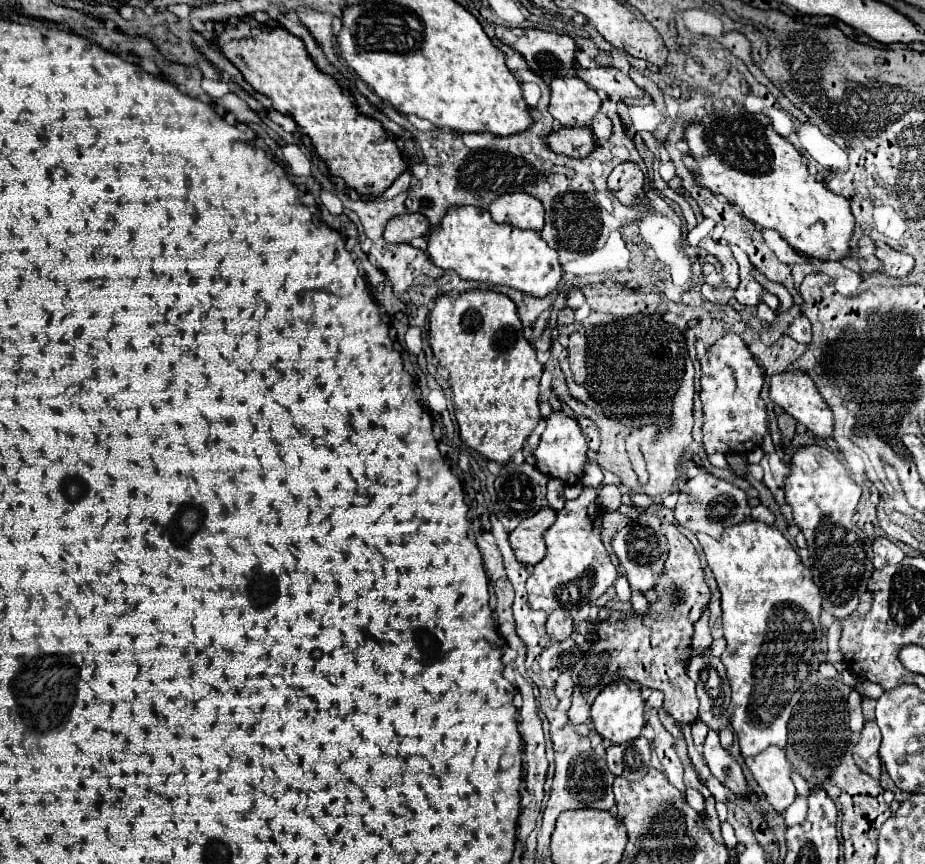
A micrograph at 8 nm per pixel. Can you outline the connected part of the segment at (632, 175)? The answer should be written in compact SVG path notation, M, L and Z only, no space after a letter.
M624 162L616 166L608 178L608 190L614 192L614 196L622 202L632 206L636 202L636 196L642 196L642 182L644 174L638 168L638 164Z

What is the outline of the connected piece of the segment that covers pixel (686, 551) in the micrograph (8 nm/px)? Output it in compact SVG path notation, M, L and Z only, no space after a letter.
M674 526L666 528L666 540L670 546L670 554L666 558L664 572L656 580L654 590L656 590L658 598L654 604L648 606L648 614L642 616L634 610L630 614L624 614L622 610L610 610L610 616L594 628L596 634L590 640L588 652L572 668L574 684L576 684L572 698L576 698L576 702L582 702L582 694L588 694L588 692L598 694L604 686L608 686L608 682L612 682L616 678L630 678L630 680L638 682L640 686L664 692L664 708L670 712L670 716L674 720L692 724L698 718L698 696L696 696L696 688L692 686L692 680L686 674L686 664L692 658L690 644L692 644L692 634L694 634L694 622L702 616L704 608L710 602L710 588L704 582L704 572L702 572L696 548L682 532L676 532L676 530L678 528L674 528Z

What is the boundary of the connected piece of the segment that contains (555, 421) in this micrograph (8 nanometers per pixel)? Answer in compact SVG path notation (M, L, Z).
M562 410L550 412L546 422L548 422L546 430L540 436L540 444L534 452L536 466L542 470L542 474L548 474L552 478L560 478L566 484L574 484L576 480L582 478L584 464L586 464L586 452L588 452L586 436L584 436L580 424L574 418L566 416Z

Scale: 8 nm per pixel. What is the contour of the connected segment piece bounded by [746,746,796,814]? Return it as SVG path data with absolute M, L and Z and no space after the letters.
M770 746L762 754L746 758L746 766L772 808L778 814L786 812L786 808L796 798L796 790L790 780L790 764L784 750L778 746Z

